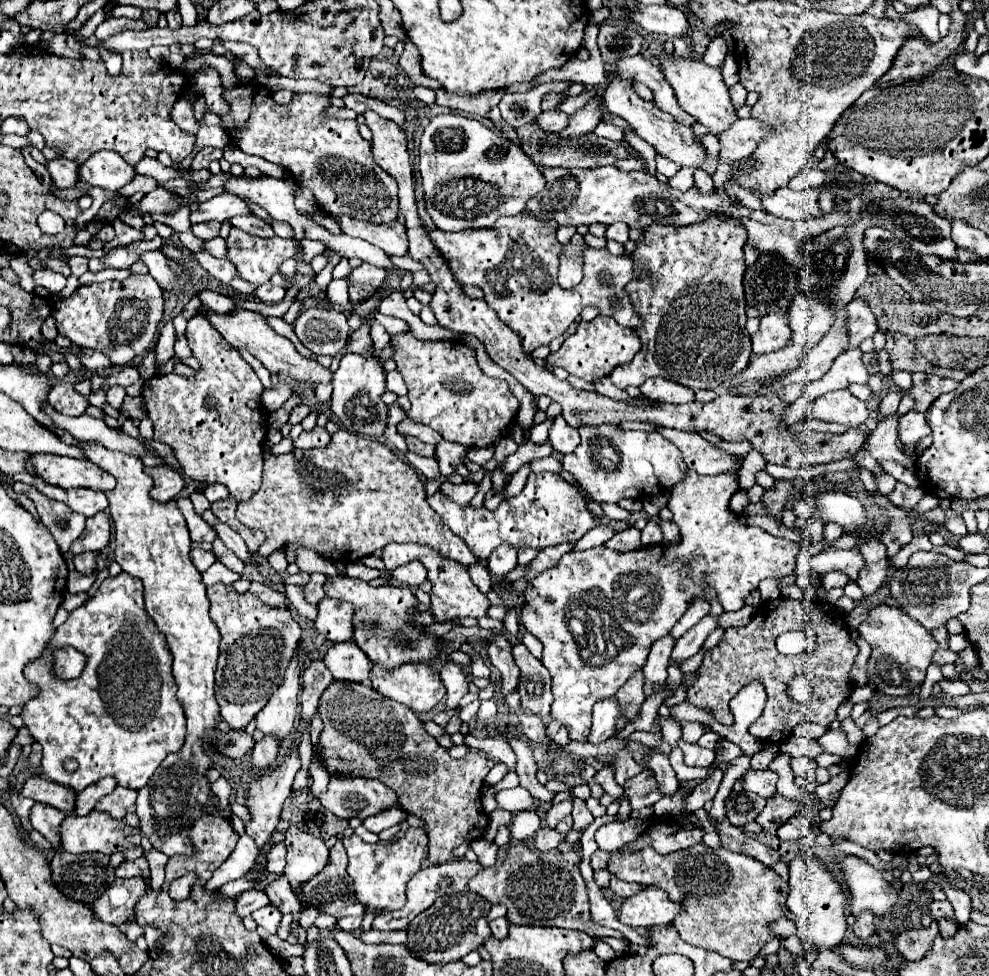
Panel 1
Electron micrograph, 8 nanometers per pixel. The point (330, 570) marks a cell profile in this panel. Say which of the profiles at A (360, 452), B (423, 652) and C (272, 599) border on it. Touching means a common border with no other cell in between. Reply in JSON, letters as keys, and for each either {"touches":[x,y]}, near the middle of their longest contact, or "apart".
{"A":{"touches":[315,553]},"B":{"touches":[336,576]},"C":"apart"}

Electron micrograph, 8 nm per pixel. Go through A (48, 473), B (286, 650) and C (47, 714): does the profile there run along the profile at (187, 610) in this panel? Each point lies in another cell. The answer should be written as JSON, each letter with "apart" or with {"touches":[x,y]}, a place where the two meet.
{"A":{"touches":[107,471]},"B":{"touches":[218,651]},"C":{"touches":[171,673]}}

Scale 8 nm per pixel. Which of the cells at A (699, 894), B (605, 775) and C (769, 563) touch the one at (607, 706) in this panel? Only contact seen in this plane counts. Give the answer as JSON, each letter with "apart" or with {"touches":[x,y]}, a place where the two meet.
{"A":"apart","B":"apart","C":{"touches":[592,713]}}

